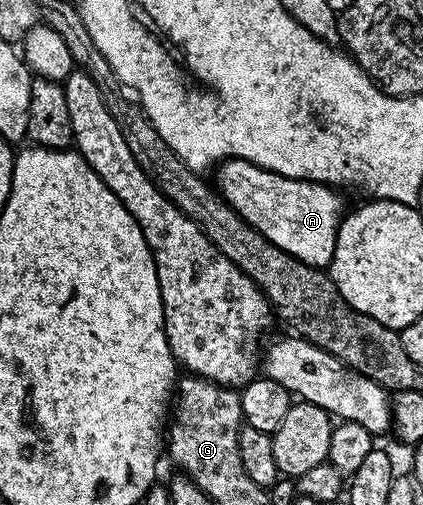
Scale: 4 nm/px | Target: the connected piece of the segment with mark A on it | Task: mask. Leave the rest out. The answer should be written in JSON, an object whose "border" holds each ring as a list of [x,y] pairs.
{"border":[[[247,160],[221,161],[217,165],[217,172],[217,191],[226,203],[233,206],[236,214],[240,214],[240,218],[244,218],[256,231],[264,234],[264,238],[268,238],[268,242],[280,246],[280,250],[292,254],[296,259],[302,260],[314,268],[329,269],[330,259],[333,258],[333,248],[336,246],[339,221],[344,216],[342,200],[338,197],[341,195],[331,185],[313,184],[310,180],[293,180],[256,166]]]}

